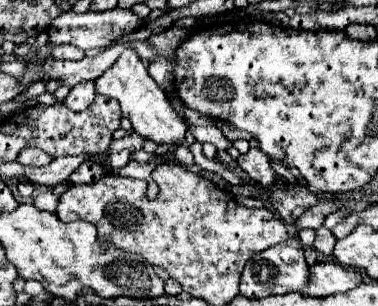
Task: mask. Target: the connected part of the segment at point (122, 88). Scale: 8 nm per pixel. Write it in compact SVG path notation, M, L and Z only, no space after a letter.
M128 47L116 59L116 63L110 69L106 69L104 75L96 79L96 93L116 99L120 103L122 115L132 121L132 127L138 135L152 139L156 143L178 143L184 139L188 125L174 113L164 91L154 83L154 79L148 73L146 63L138 57L134 49Z

